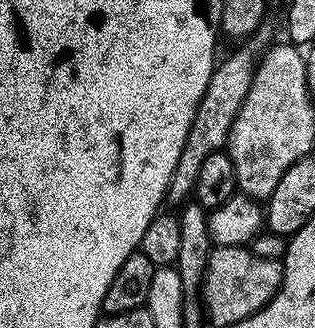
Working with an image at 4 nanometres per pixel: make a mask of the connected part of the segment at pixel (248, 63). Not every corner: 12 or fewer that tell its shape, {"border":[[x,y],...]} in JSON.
{"border":[[264,31],[218,64],[167,194],[194,196],[199,167],[224,150],[265,56]]}

